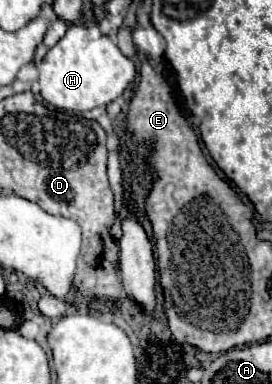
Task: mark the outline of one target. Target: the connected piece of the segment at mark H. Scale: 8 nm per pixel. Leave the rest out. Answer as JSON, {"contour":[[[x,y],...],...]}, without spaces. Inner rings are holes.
{"contour":[[[74,22],[68,32],[48,50],[38,64],[40,70],[40,94],[46,102],[60,110],[84,112],[96,106],[106,106],[120,98],[136,78],[136,64],[120,52],[110,36],[92,38],[86,24]]]}

